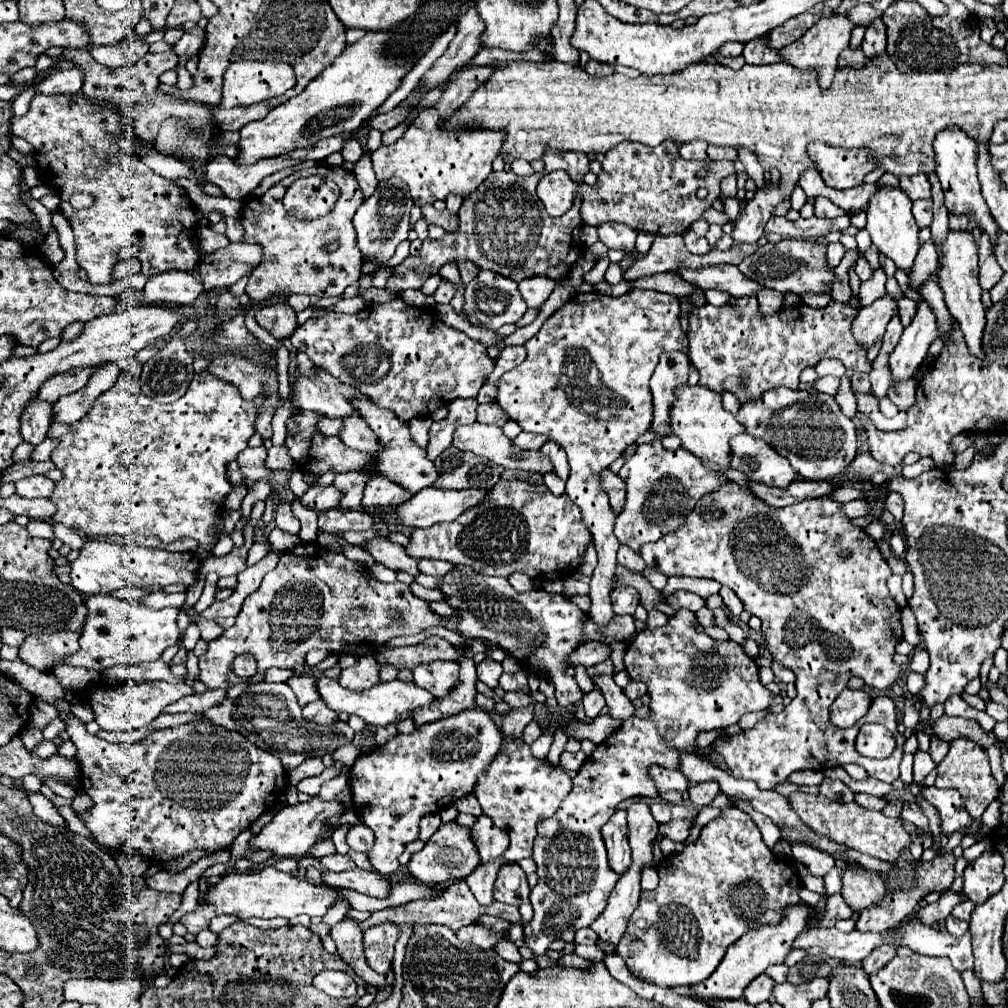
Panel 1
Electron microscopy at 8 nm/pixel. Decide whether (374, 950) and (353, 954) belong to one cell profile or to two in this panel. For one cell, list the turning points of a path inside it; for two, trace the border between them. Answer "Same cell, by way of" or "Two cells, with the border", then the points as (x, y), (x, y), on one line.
Two cells, with the border (363, 933), (362, 939), (365, 960), (377, 974), (385, 975)

